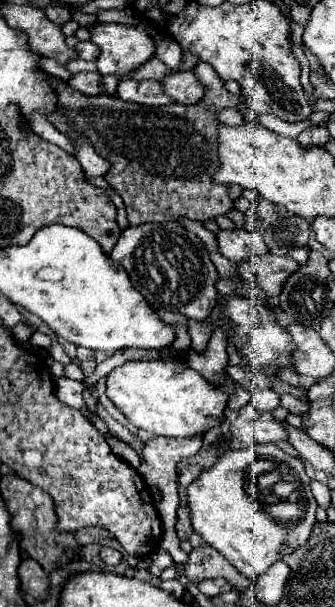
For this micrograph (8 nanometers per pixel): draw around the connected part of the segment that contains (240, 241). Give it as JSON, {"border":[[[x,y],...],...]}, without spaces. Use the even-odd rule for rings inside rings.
{"border":[[[245,229],[219,231],[217,241],[219,241],[219,253],[233,263],[251,261],[253,257],[265,255],[269,251],[269,247],[265,245],[259,233],[245,231]]]}

